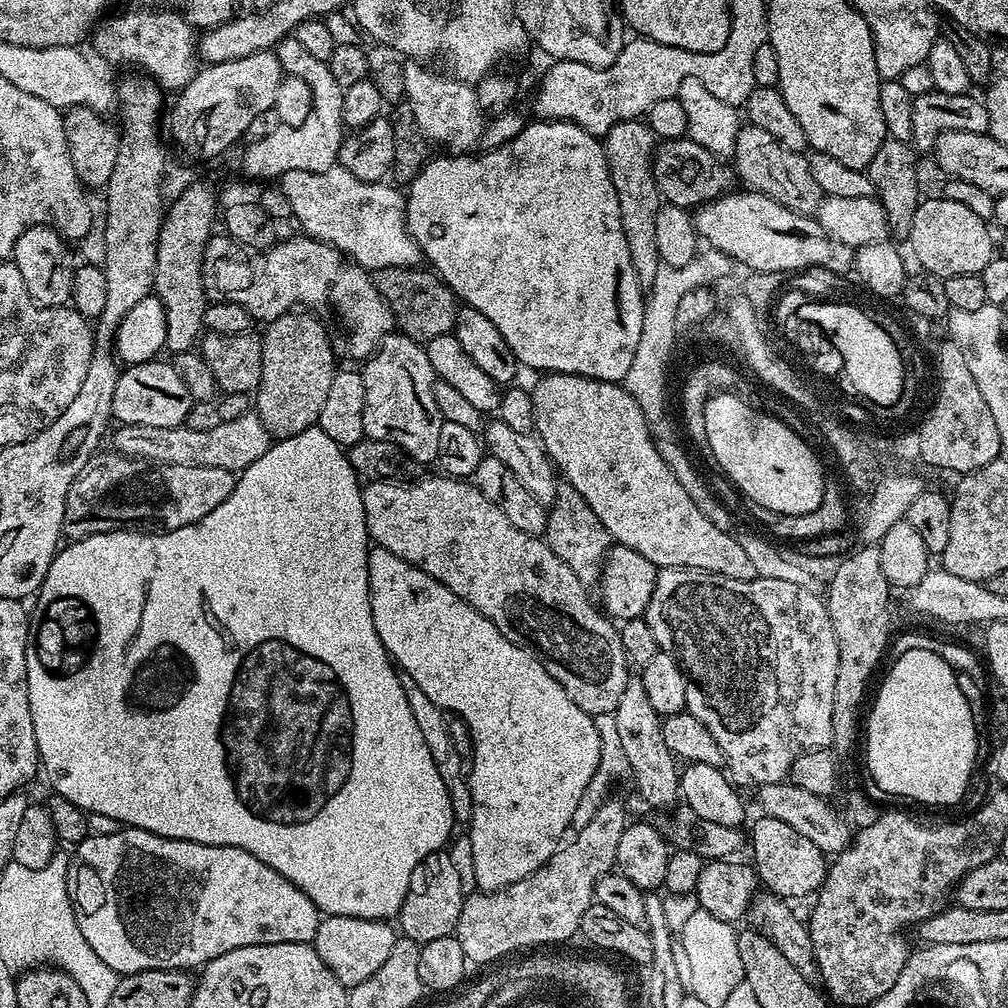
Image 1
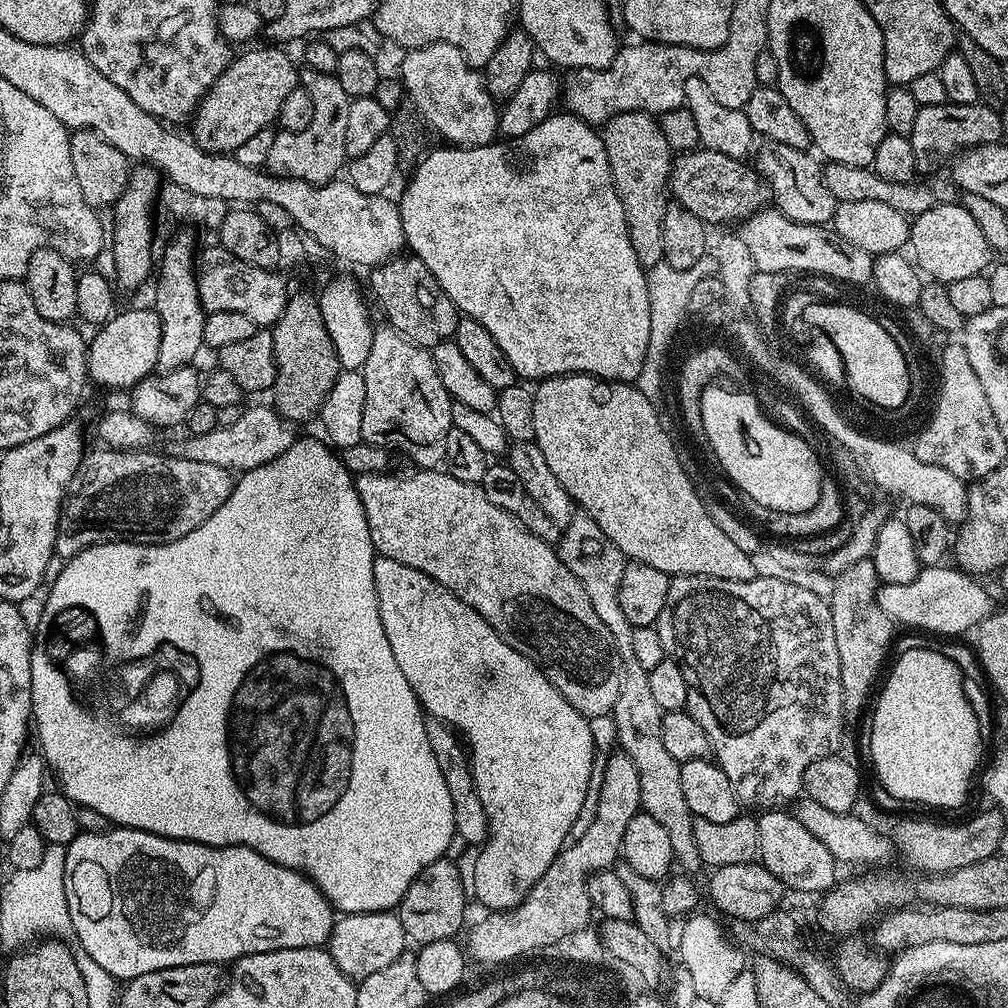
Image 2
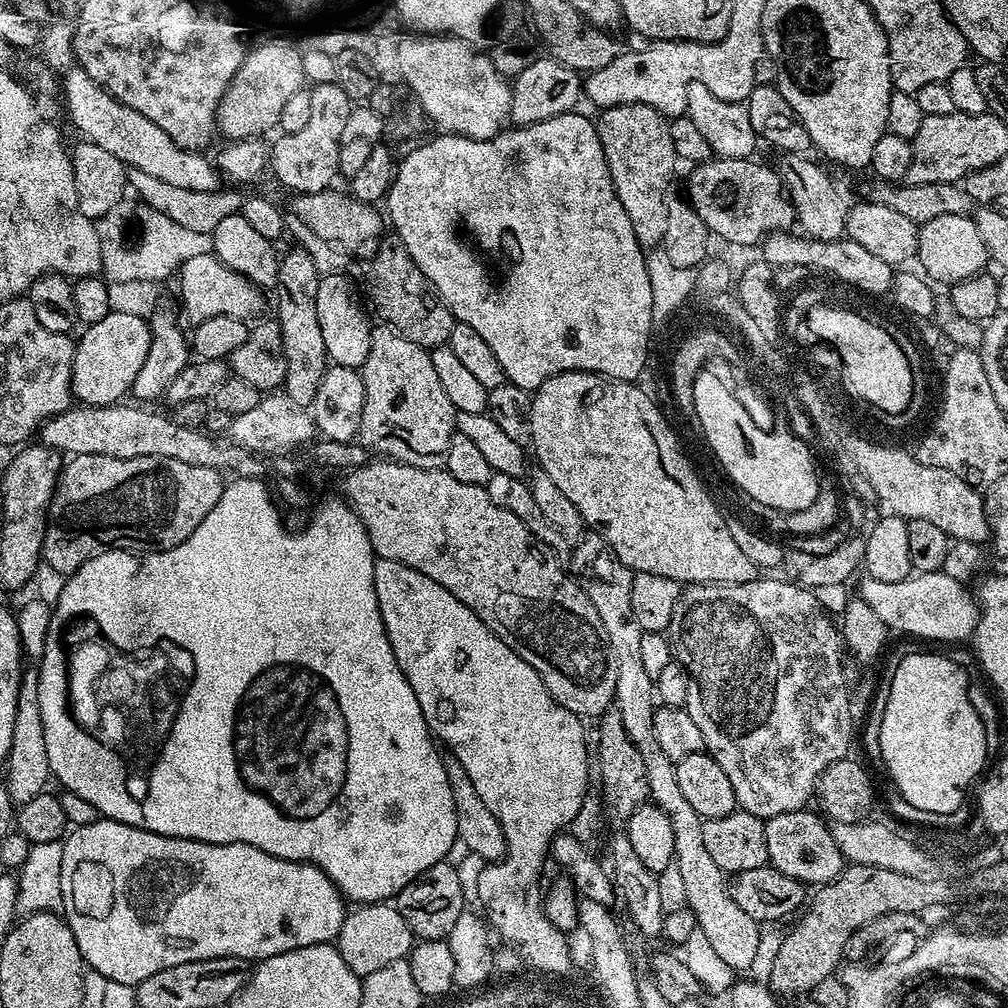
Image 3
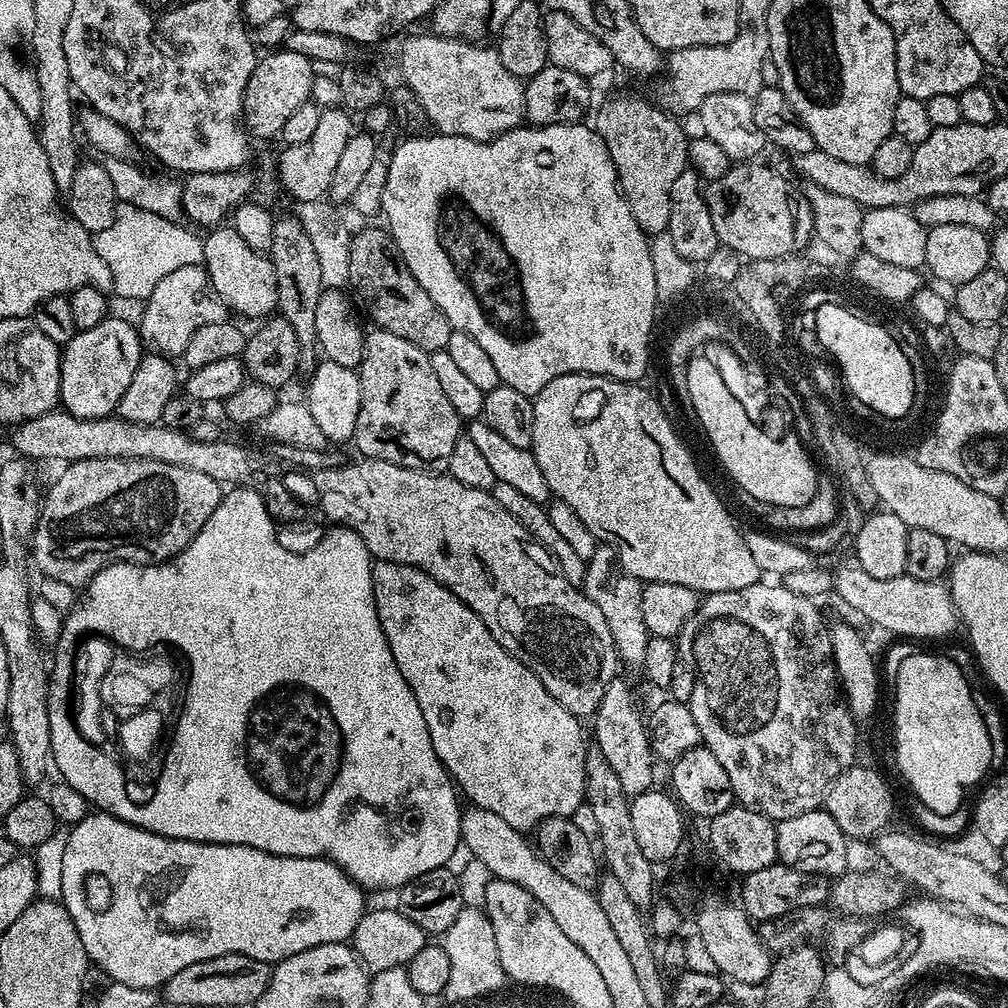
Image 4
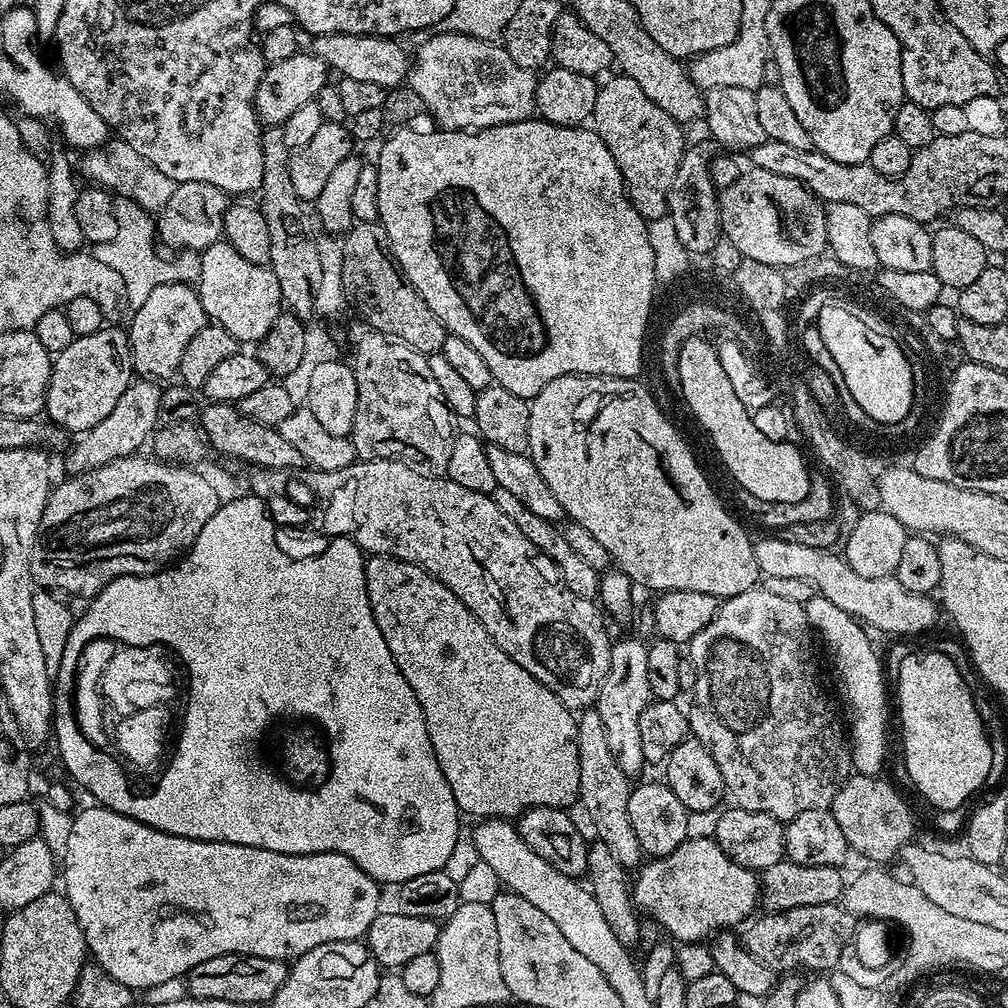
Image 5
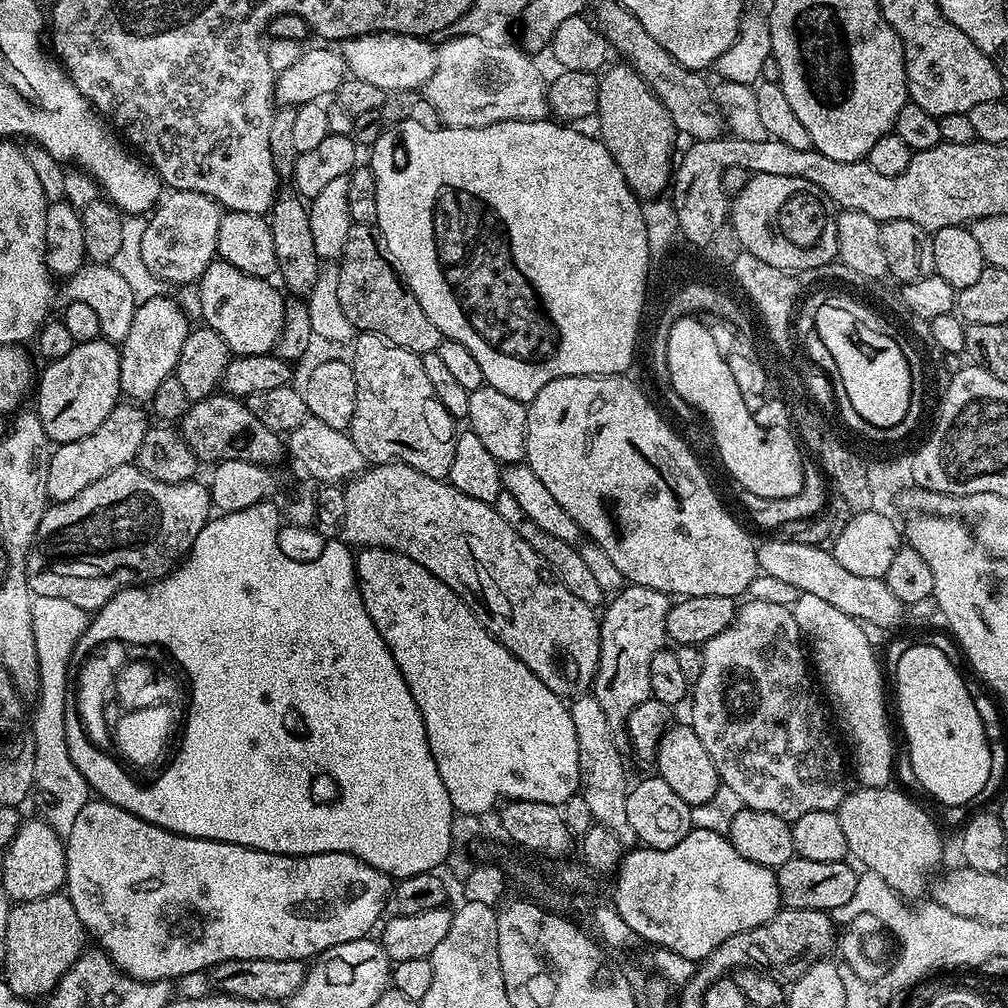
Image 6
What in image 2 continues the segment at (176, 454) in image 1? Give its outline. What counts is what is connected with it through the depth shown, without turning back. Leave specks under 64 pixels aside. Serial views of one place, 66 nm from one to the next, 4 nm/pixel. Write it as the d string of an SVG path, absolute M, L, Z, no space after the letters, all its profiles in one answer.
M264 404L257 408L248 406L244 408L242 418L238 418L238 422L233 422L230 426L216 427L210 430L210 434L185 435L178 452L188 460L210 462L214 466L222 466L226 470L243 474L281 456L292 445L292 428L293 425L285 420L275 407L268 405L267 408Z

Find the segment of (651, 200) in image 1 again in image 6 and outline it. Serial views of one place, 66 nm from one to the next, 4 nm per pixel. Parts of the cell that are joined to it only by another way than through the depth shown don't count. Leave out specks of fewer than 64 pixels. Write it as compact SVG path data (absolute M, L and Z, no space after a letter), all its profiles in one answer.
M616 62L603 69L599 77L598 106L595 119L600 120L599 139L610 150L618 170L628 183L628 189L637 198L656 198L669 187L674 175L672 147L678 133L666 106L650 90L646 81L627 62Z

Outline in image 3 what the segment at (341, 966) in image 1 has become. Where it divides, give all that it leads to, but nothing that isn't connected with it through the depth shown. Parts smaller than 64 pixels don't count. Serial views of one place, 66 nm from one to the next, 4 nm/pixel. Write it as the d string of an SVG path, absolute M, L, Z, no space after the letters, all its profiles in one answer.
M391 903L361 904L353 907L345 915L342 930L336 935L336 949L342 954L346 966L354 970L358 977L374 974L374 970L382 970L382 966L390 966L390 962L405 959L411 952L414 937L410 926L406 926L406 918Z

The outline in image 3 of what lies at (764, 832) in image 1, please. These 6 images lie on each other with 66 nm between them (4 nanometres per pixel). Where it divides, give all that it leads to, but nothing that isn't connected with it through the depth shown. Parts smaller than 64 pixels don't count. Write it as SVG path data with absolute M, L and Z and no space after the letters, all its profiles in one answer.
M801 810L790 814L774 814L764 821L768 864L786 874L786 878L794 878L805 886L819 886L837 880L846 867L842 850L838 850L838 842L834 842L832 837L831 827L813 812Z

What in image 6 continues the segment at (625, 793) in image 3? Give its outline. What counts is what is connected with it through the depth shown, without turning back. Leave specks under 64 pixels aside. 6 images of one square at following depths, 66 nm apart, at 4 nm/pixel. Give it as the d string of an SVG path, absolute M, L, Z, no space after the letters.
M628 584L615 593L613 600L616 601L612 605L609 603L599 617L600 657L590 692L606 713L606 722L610 722L612 729L620 730L627 722L630 710L634 710L634 706L642 706L642 702L652 695L650 658L662 651L668 640L666 614L670 597L668 593L650 586Z

